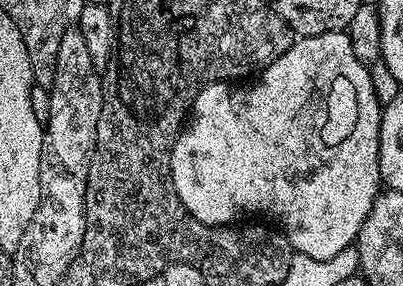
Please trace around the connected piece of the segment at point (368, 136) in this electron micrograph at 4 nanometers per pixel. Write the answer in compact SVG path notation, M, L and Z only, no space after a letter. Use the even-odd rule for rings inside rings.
M324 32L320 35L320 74L300 74L300 76L284 76L282 80L278 80L278 76L270 76L270 80L256 80L253 83L253 87L246 86L250 84L231 84L230 82L213 82L208 84L204 89L196 96L193 106L190 108L188 115L188 124L183 125L182 132L179 134L177 140L174 142L174 147L170 153L170 175L174 181L174 187L176 188L176 196L180 196L180 204L184 204L184 208L193 216L196 220L200 220L205 226L229 226L237 223L239 220L246 220L249 214L267 214L268 217L280 222L279 227L289 240L289 244L295 250L295 253L300 253L304 256L312 256L312 260L328 260L332 256L338 255L340 252L347 249L347 247L353 245L357 241L360 228L364 224L364 220L367 219L368 212L371 211L372 204L378 197L381 188L382 181L379 176L379 126L382 123L382 103L379 101L375 94L375 88L372 87L372 80L370 70L363 64L356 56L356 52L352 50L352 40L349 33L346 32ZM276 82L284 82L284 88L276 88L276 86L270 86L270 84L276 84Z

